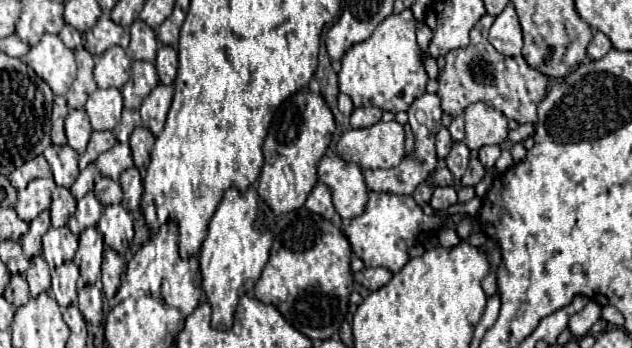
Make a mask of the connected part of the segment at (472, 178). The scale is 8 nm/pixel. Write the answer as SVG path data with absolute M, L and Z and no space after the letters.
M473 151L473 157L471 157L471 161L469 161L469 167L467 167L465 175L461 177L461 185L465 185L465 187L475 187L483 177L485 177L485 167L479 163L477 153Z

